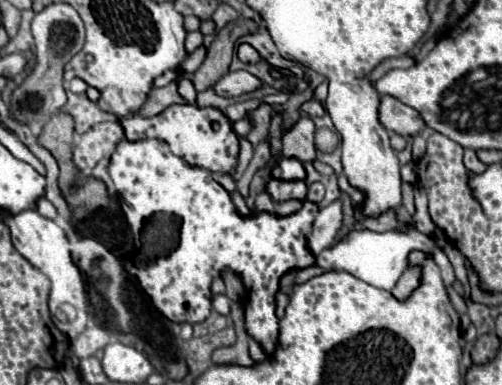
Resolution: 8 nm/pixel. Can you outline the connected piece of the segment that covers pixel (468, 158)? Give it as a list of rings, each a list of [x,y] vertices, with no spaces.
[[[465,149],[465,159],[463,161],[465,161],[465,167],[469,171],[473,171],[473,173],[481,173],[483,171],[483,163],[477,159],[473,149]]]

